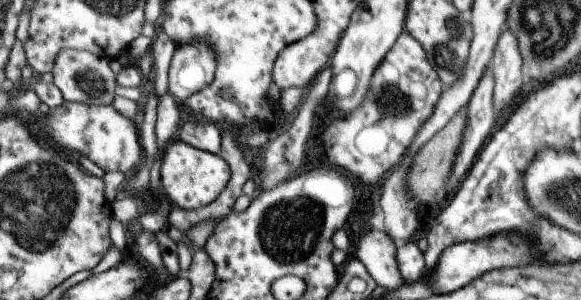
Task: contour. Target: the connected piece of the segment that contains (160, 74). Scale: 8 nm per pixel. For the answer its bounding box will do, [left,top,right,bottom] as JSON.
[151,22,178,97]

